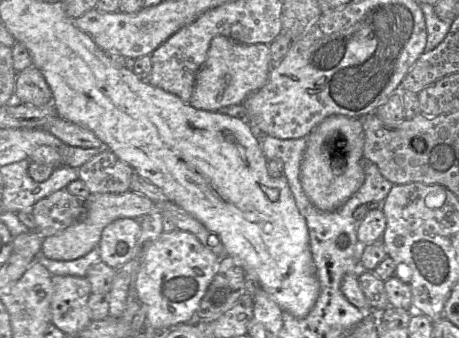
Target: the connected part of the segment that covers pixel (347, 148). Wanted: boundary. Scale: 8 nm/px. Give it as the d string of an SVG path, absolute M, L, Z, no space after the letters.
M332 115L318 124L306 139L306 150L300 167L302 188L315 207L334 211L358 191L365 179L362 122L360 118Z

